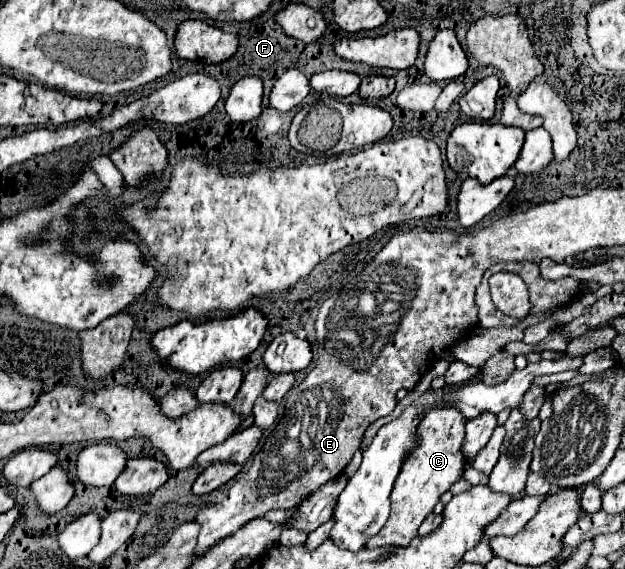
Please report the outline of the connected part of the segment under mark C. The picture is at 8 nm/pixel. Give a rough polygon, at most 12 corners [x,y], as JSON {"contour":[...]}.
{"contour":[[431,410],[367,548],[409,546],[461,480],[465,420]]}

